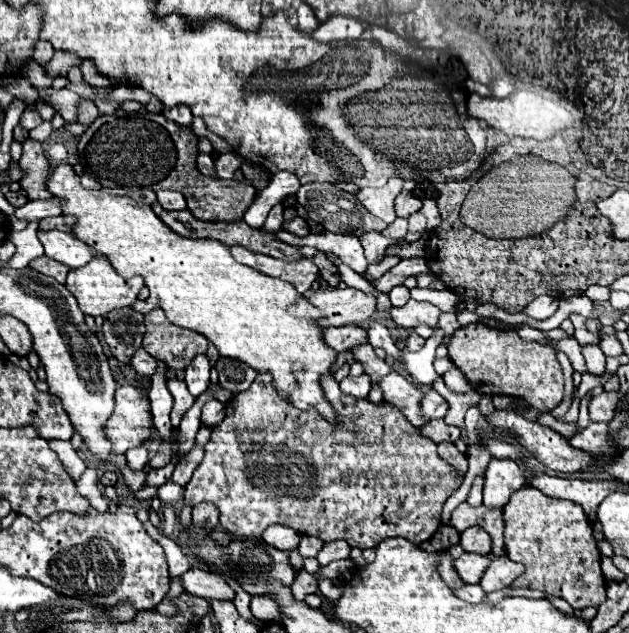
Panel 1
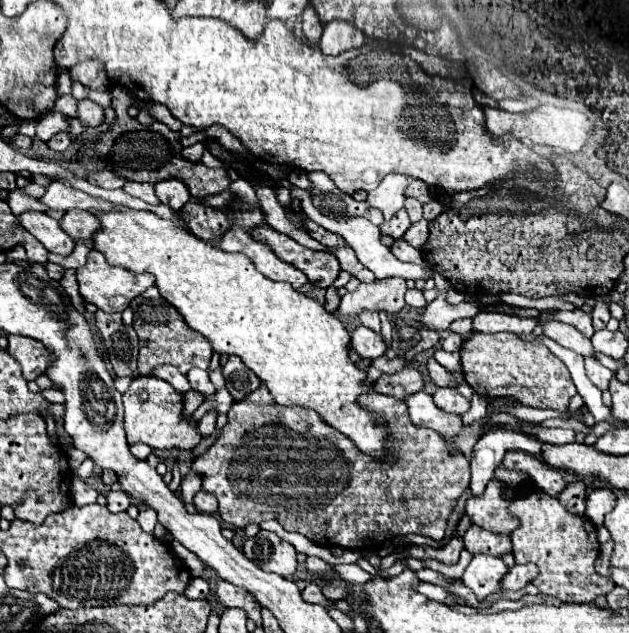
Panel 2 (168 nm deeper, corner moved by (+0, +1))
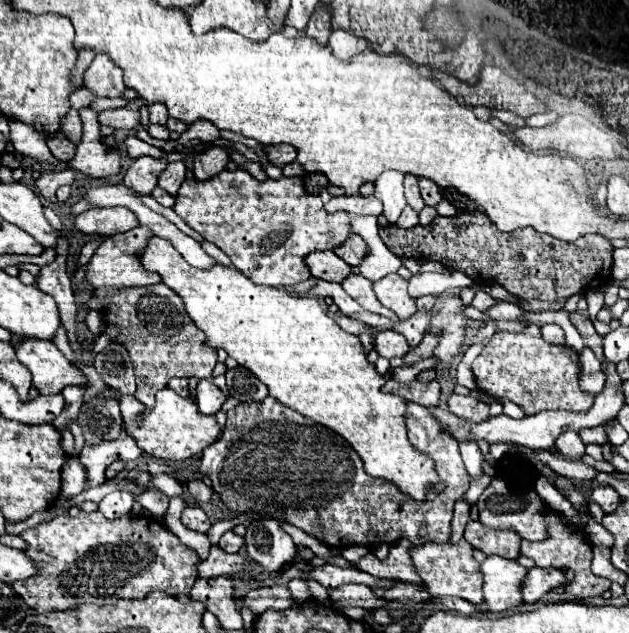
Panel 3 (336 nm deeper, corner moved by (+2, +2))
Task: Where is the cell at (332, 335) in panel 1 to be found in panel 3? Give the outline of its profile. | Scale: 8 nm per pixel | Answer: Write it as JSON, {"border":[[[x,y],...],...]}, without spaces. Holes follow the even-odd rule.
{"border":[[[382,331],[374,337],[374,349],[380,353],[380,357],[392,359],[392,357],[404,357],[410,351],[410,345],[404,335],[396,331]]]}

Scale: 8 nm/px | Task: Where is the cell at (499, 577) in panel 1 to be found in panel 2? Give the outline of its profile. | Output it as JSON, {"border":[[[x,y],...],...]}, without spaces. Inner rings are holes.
{"border":[[[524,564],[524,566],[514,566],[508,570],[508,574],[500,580],[502,590],[520,590],[524,588],[532,578],[538,576],[538,568],[534,564]]]}

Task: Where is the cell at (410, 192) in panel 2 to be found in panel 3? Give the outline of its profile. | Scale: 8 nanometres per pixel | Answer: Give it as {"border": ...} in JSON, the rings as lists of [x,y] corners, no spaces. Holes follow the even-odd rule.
{"border":[[[420,179],[420,191],[422,191],[422,199],[426,205],[438,205],[442,201],[440,187],[430,179]]]}

